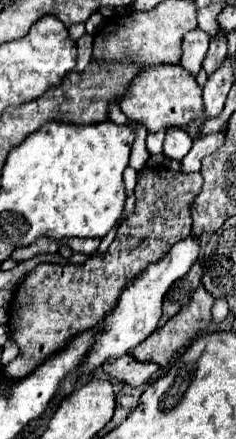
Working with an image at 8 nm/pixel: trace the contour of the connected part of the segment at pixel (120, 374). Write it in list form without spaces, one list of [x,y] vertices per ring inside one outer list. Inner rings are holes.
[[[124,354],[116,360],[108,360],[102,364],[102,370],[116,378],[116,380],[122,380],[130,386],[140,386],[144,384],[146,380],[150,380],[158,370],[160,366],[158,364],[150,364],[150,362],[136,362],[130,354]]]

